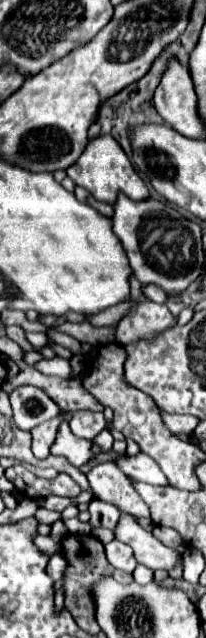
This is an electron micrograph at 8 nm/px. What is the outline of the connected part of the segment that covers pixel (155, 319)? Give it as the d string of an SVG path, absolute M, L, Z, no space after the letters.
M135 276L129 278L131 284L131 296L129 300L135 302L129 314L125 314L117 322L117 342L129 344L137 342L141 338L155 338L157 332L165 330L167 326L177 324L175 316L167 310L165 304L155 304L147 300L141 292L141 282L137 282Z

